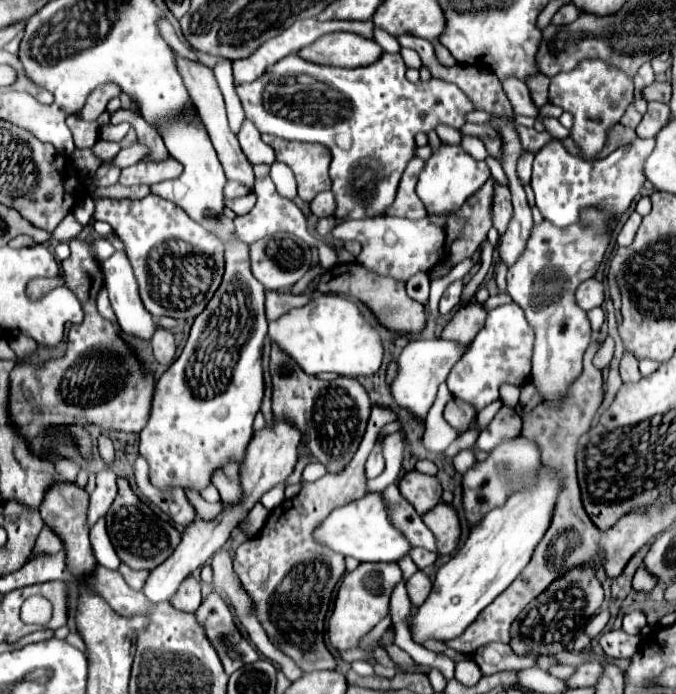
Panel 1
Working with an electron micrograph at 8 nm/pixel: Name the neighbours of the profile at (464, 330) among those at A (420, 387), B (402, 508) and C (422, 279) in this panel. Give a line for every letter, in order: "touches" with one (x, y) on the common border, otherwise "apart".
A: touches (455, 340)
B: apart
C: apart

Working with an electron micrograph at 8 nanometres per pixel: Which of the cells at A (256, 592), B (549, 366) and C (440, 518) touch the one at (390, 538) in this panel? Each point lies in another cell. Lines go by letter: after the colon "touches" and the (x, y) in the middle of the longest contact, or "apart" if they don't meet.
A: touches (326, 517)
B: apart
C: apart

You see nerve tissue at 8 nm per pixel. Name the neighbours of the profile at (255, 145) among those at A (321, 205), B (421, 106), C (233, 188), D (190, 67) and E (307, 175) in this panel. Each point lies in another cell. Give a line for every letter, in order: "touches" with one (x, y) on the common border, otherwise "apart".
A: apart
B: touches (254, 126)
C: apart
D: touches (242, 152)
E: touches (270, 146)

